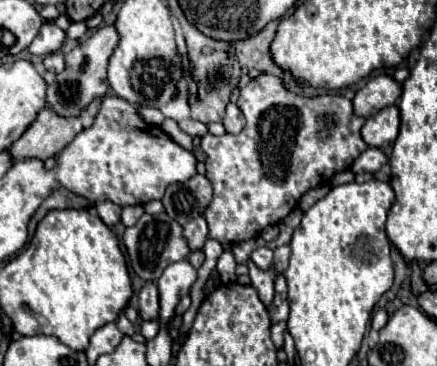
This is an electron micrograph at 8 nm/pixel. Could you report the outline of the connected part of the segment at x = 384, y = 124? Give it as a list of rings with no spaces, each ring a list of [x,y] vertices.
[[[395,105],[385,107],[385,109],[377,111],[377,115],[371,115],[365,121],[361,135],[363,135],[365,143],[371,147],[389,147],[397,139],[399,121],[401,121],[399,109]]]

